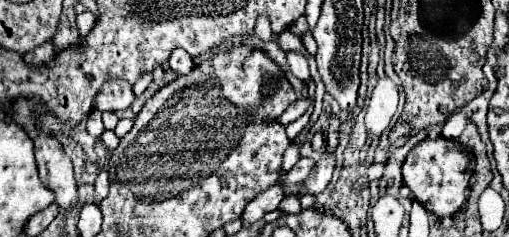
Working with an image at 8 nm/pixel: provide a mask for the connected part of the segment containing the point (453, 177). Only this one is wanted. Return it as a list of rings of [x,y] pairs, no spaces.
[[[437,138],[421,140],[407,156],[403,164],[403,182],[411,188],[415,200],[419,200],[429,212],[439,218],[453,216],[459,212],[467,200],[465,190],[469,188],[469,178],[473,174],[473,156],[455,140]]]

